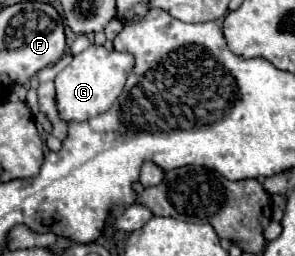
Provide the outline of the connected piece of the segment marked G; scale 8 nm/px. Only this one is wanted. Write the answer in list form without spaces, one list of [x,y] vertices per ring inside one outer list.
[[[89,46],[73,58],[55,78],[55,104],[57,114],[65,122],[85,122],[101,112],[107,112],[121,94],[125,80],[133,68],[133,56],[125,52],[107,52],[103,46]]]

